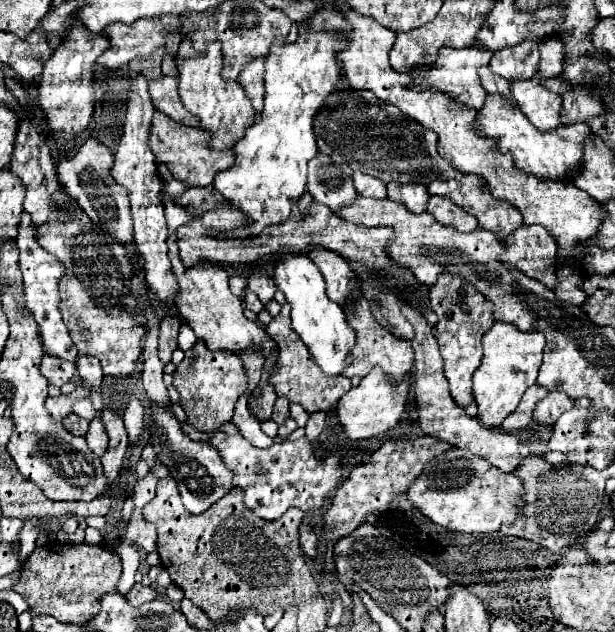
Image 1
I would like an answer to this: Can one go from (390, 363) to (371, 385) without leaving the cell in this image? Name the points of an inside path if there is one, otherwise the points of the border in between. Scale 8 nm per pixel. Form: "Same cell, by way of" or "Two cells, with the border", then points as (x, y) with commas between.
Two cells, with the border (362, 379), (375, 367), (380, 367), (389, 378), (389, 381), (395, 385), (406, 378), (410, 379)

